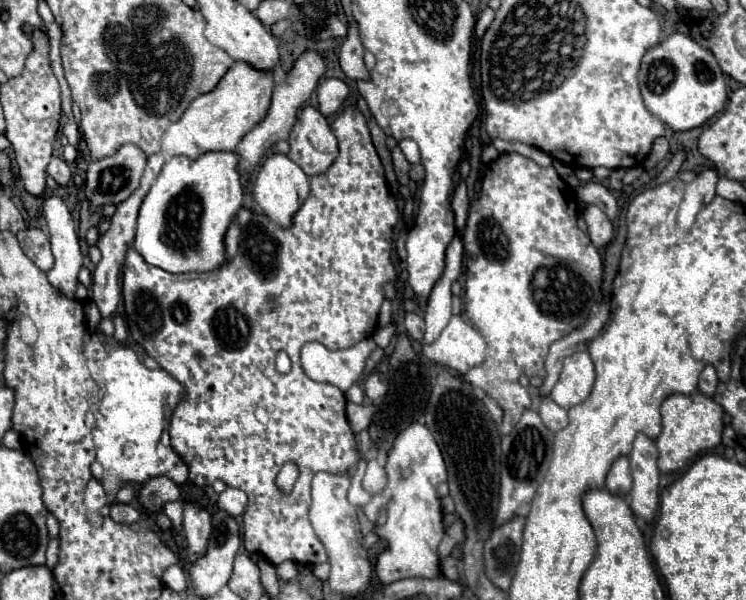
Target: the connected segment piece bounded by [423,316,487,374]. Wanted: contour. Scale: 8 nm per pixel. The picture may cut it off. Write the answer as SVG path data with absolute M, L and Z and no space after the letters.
M453 316L441 336L433 344L423 346L423 354L433 362L463 374L483 362L485 348L483 336L461 316Z

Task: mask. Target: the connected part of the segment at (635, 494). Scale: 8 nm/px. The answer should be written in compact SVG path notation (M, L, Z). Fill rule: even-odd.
M639 434L633 444L633 452L629 454L629 466L633 474L633 490L627 498L629 506L635 516L651 522L660 502L660 472L657 470L655 442Z

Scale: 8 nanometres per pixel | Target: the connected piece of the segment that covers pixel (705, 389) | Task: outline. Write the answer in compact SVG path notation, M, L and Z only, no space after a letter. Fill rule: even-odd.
M705 366L705 370L699 376L699 386L697 386L699 392L701 394L707 394L707 396L713 396L717 384L719 384L719 378L717 378L715 368L713 366Z

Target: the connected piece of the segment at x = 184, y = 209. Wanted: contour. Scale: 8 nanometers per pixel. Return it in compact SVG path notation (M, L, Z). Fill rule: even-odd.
M207 152L197 160L173 156L165 162L141 204L133 240L133 248L147 264L171 274L183 274L211 272L225 262L223 238L243 206L237 162L239 156L235 152Z

